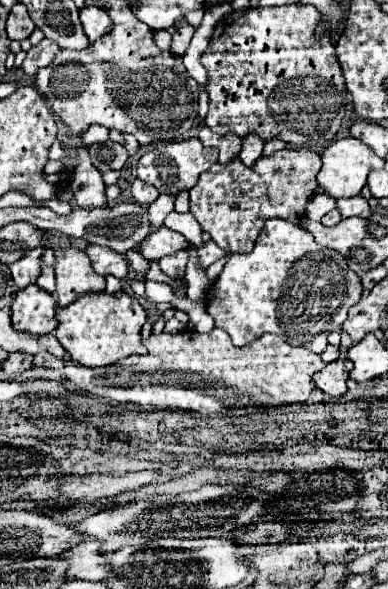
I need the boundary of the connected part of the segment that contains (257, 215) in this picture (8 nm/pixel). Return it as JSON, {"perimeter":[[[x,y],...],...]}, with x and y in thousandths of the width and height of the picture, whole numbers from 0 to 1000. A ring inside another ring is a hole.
{"perimeter":[[[729,253],[698,267],[673,267],[652,284],[601,270],[585,280],[554,277],[528,290],[487,324],[492,362],[549,409],[585,430],[642,430],[688,372],[735,372],[771,379],[786,365],[786,345],[817,324],[817,294],[827,267],[791,253]]]}

